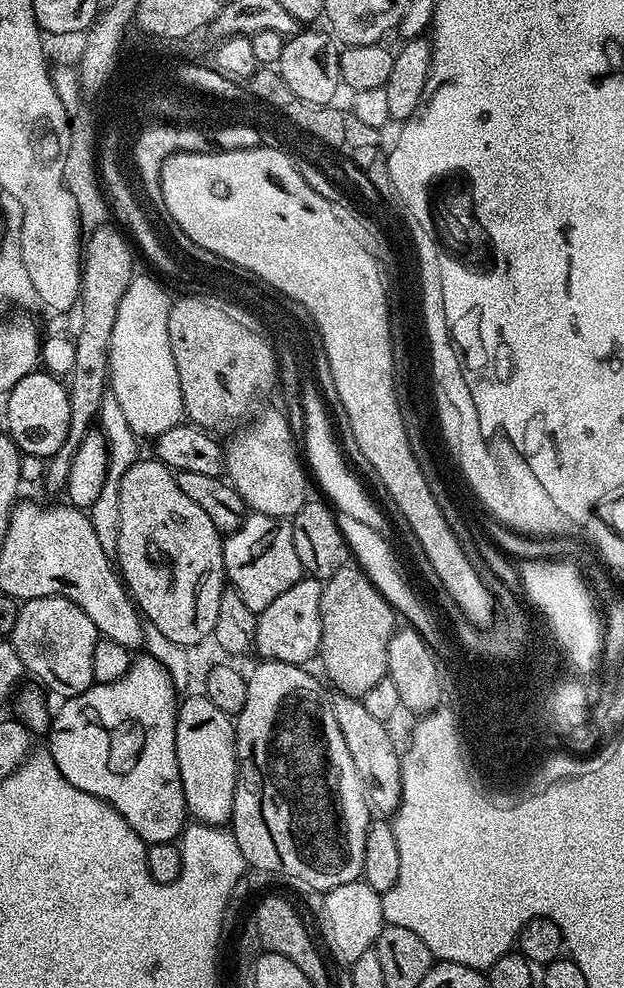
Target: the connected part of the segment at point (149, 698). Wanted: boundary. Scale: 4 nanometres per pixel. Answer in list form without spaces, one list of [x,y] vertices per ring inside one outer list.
[[[147,654],[137,655],[133,659],[132,665],[126,670],[126,674],[122,674],[122,678],[118,678],[109,684],[93,683],[92,687],[85,690],[82,694],[69,696],[61,704],[64,705],[58,710],[55,709],[54,715],[51,717],[51,725],[46,732],[46,736],[48,736],[46,750],[54,758],[58,770],[62,770],[62,778],[66,778],[66,782],[70,782],[70,786],[74,786],[86,794],[94,794],[99,800],[105,800],[114,810],[118,810],[118,814],[122,814],[122,818],[134,830],[134,834],[138,834],[138,838],[144,840],[145,845],[157,844],[158,842],[173,843],[186,827],[188,807],[184,801],[182,778],[180,777],[178,758],[176,757],[178,690],[172,684],[168,671],[154,657]]]

